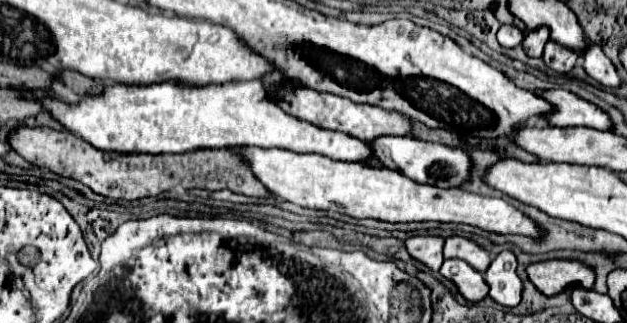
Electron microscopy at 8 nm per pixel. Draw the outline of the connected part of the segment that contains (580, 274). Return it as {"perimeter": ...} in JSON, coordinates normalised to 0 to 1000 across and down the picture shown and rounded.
{"perimeter":[[[866,805],[841,824],[841,854],[872,916],[882,916],[895,898],[927,885],[946,892],[949,836],[923,805]]]}

